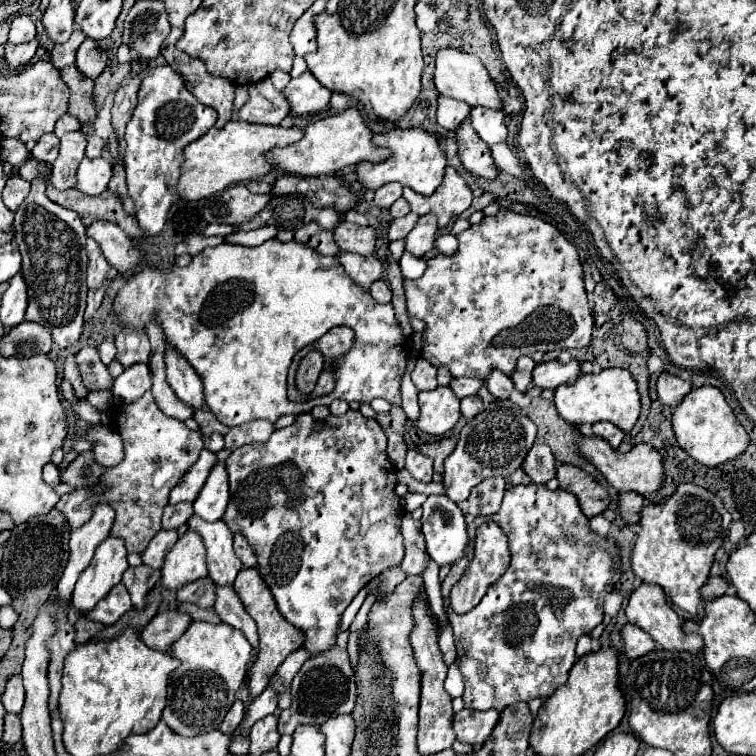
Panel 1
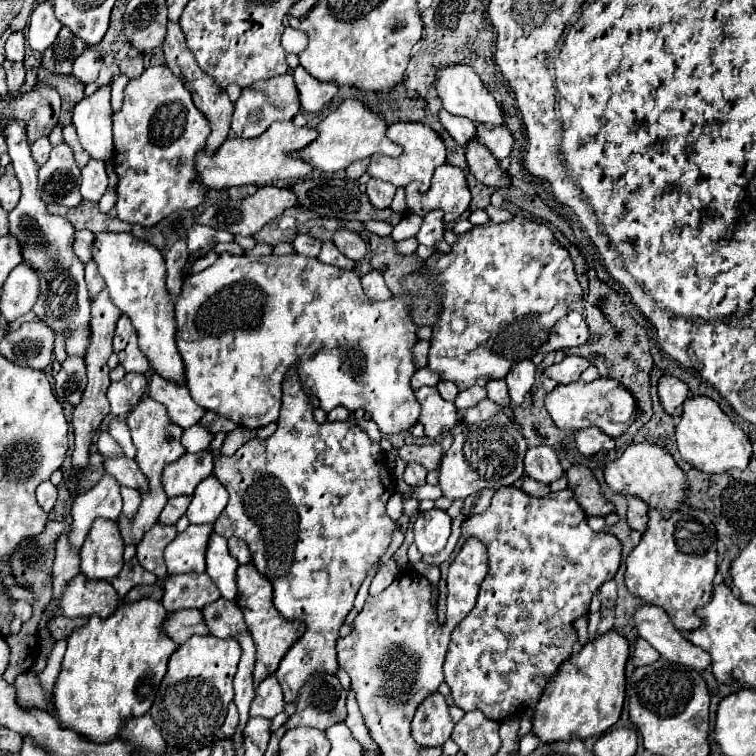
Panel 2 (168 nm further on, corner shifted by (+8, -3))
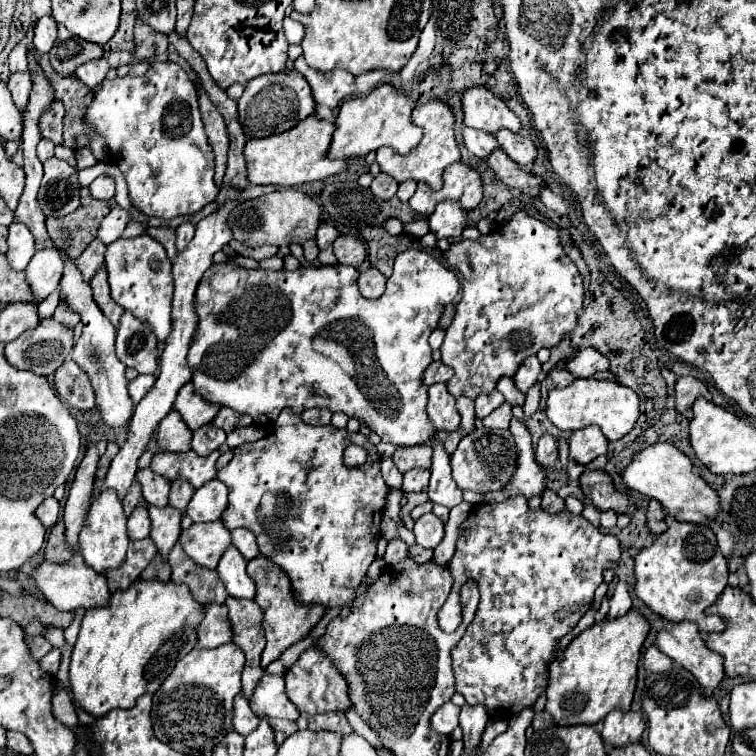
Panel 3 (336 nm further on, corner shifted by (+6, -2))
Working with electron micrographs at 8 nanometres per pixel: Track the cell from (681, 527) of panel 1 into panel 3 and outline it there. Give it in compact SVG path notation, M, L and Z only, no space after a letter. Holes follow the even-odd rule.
M671 517L665 519L669 529L657 537L657 541L643 549L637 557L635 557L635 593L637 597L659 617L667 619L667 621L699 621L705 617L705 609L711 607L715 603L715 597L719 597L723 593L723 589L727 587L727 561L721 555L717 541L715 541L715 533L705 527L705 525L693 525L693 523L679 523Z

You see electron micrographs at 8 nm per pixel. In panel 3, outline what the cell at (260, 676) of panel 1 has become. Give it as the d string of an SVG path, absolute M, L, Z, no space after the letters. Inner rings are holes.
M259 555L255 559L249 561L247 565L247 573L249 577L257 583L257 591L259 597L265 597L269 601L267 609L265 609L265 619L263 619L263 627L265 627L265 637L267 637L267 647L261 655L261 667L265 669L271 661L279 659L281 653L295 645L297 641L301 641L303 637L309 635L309 631L319 623L319 619L325 615L327 607L323 605L301 605L295 601L293 591L291 591L291 581L287 579L287 573L277 567L275 563L271 563L267 557Z

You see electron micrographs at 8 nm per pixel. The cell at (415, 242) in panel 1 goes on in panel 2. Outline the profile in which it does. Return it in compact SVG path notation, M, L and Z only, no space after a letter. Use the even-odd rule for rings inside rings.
M433 210L423 218L423 224L417 232L417 242L425 244L425 246L435 246L439 240L443 240L443 232L445 232L445 224L443 224L443 212L441 210Z

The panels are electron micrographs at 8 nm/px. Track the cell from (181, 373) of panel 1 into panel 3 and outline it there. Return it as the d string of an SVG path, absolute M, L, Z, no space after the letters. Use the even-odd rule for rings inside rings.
M139 235L133 239L117 239L107 245L105 265L109 271L111 297L123 309L131 311L137 319L147 321L157 341L163 343L171 333L171 299L173 299L173 277L171 277L171 261L163 245L159 245L151 235Z

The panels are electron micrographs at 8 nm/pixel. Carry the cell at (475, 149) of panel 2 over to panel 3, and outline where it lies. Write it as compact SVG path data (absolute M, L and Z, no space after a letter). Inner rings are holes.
M495 151L491 153L491 157L487 159L489 167L493 169L493 173L509 187L519 189L521 193L529 195L529 197L539 197L541 187L545 185L541 177L531 175L529 171L525 171L523 167L519 167L515 161L509 159L509 155L505 151Z

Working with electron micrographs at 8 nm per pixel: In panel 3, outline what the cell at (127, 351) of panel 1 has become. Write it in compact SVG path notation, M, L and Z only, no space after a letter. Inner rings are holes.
M123 313L117 327L117 357L139 373L155 373L159 363L159 343L147 323Z

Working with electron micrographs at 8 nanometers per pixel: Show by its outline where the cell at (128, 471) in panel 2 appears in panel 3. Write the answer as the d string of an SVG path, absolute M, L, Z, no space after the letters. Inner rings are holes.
M139 469L137 481L143 487L143 497L149 505L165 507L169 503L169 479L163 479L161 475L155 475L151 469Z

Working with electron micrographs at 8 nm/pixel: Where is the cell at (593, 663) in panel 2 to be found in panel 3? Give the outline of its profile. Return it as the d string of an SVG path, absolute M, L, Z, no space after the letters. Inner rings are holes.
M631 609L623 617L603 619L591 625L569 643L569 647L549 665L545 711L553 715L557 725L595 725L613 709L631 709L641 647L649 629L649 621L639 611ZM581 701L585 703L583 707Z

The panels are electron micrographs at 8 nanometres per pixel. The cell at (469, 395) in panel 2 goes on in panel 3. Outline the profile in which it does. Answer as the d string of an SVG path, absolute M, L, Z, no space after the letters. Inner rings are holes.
M497 389L491 395L479 395L479 399L475 399L477 419L483 419L483 417L491 415L491 411L495 411L501 403L505 403L505 399L503 399L503 395Z

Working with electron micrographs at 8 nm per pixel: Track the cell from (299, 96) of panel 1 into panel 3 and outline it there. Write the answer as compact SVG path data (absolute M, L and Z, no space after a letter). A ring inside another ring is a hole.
M303 57L295 61L295 69L309 81L315 103L319 105L327 105L329 109L335 109L343 99L355 93L355 77L351 77L349 71L335 69L335 71L321 73L309 67Z

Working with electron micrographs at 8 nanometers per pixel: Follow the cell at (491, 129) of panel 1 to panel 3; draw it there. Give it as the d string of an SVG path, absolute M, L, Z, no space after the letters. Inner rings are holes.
M501 129L497 135L499 145L503 147L503 151L521 167L527 167L535 161L537 157L537 149L533 145L533 141L529 139L529 135L521 135L521 133L511 133L507 129Z

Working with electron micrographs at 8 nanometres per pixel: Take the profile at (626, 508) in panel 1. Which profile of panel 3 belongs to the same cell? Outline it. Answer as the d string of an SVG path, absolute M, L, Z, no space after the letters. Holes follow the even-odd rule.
M651 501L651 503L649 503L649 509L647 509L647 527L649 527L651 533L655 533L655 535L661 535L663 531L667 531L665 513L663 513L663 507L661 507L659 501Z

